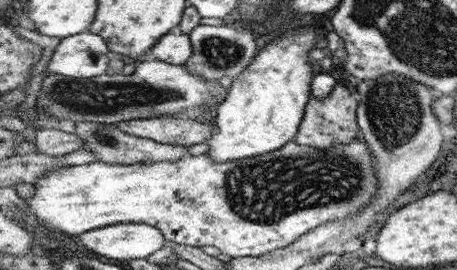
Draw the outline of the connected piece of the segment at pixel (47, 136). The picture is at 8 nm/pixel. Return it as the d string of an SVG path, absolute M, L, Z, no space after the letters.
M59 129L38 131L35 145L37 145L37 152L53 157L65 156L81 149L87 150L85 141L81 141L79 135Z

